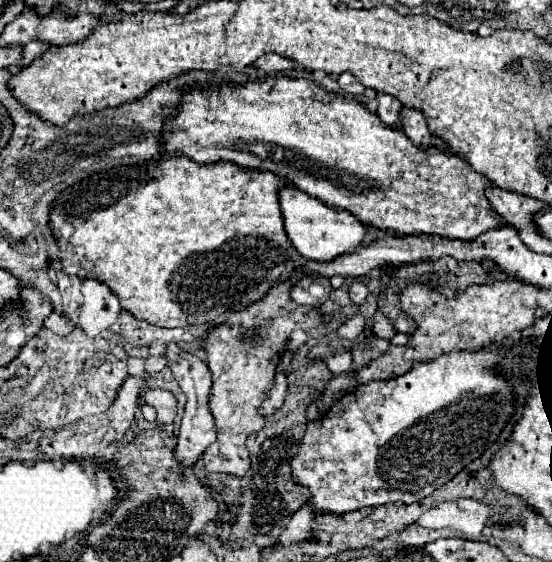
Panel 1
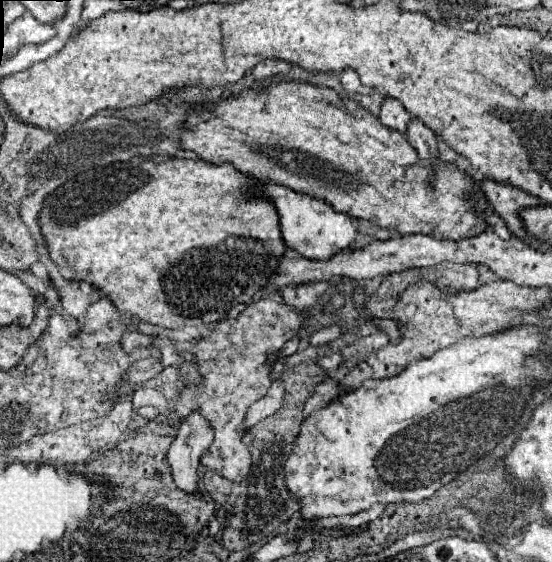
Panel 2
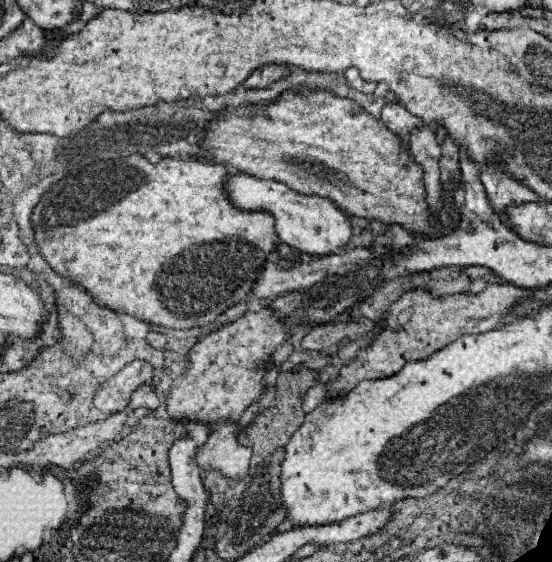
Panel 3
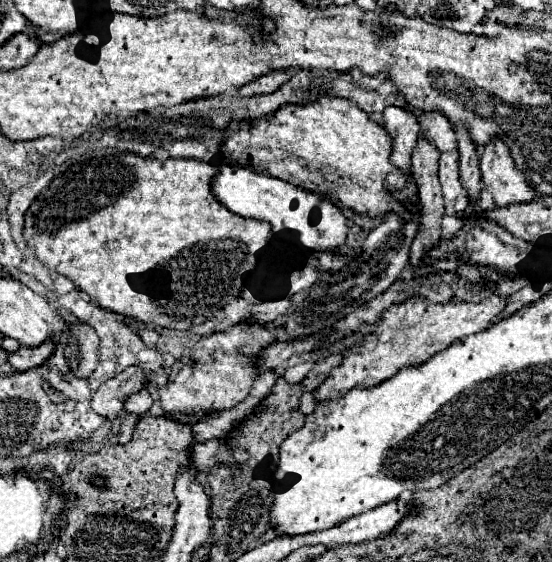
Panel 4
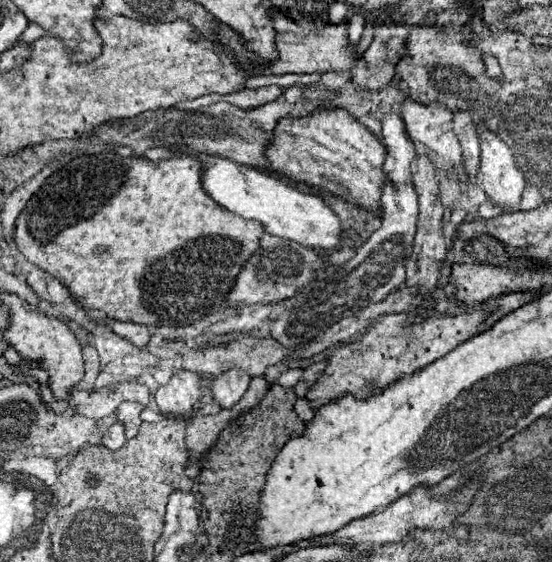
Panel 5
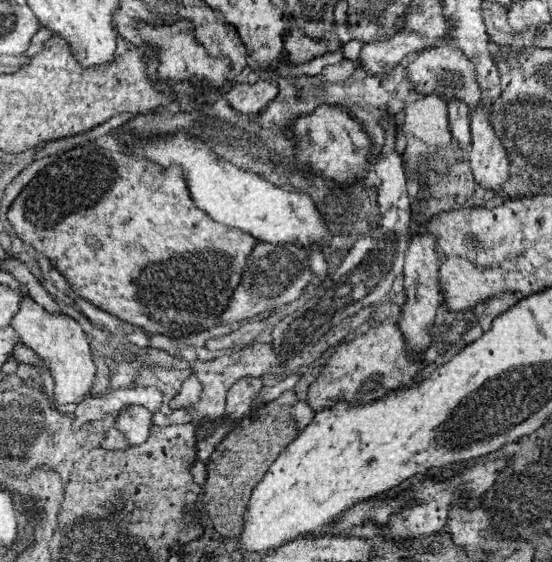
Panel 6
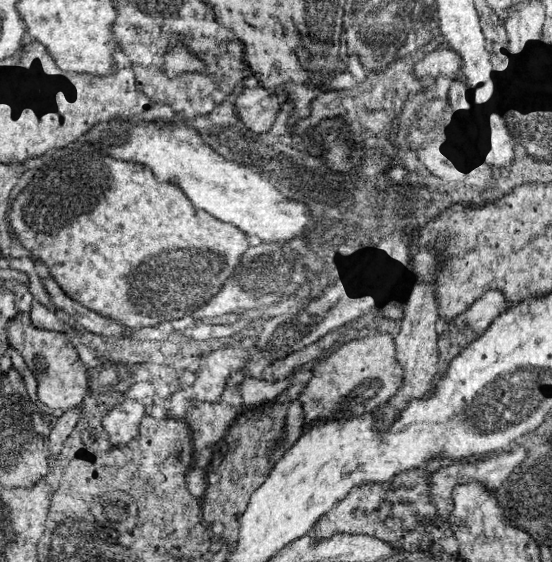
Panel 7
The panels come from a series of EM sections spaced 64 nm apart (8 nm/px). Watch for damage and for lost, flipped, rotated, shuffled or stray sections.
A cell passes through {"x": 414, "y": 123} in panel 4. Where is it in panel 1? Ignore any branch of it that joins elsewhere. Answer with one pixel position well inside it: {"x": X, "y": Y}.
{"x": 389, "y": 108}

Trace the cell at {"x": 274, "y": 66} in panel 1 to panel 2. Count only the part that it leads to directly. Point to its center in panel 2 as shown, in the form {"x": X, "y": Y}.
{"x": 262, "y": 70}

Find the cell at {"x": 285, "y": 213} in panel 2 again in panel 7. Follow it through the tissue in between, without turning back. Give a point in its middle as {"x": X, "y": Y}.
{"x": 239, "y": 196}

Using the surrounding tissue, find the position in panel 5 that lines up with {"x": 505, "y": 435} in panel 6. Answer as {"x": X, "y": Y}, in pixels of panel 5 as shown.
{"x": 501, "y": 434}

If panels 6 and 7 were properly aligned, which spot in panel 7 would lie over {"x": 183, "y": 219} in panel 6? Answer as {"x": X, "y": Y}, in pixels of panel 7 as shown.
{"x": 184, "y": 219}

